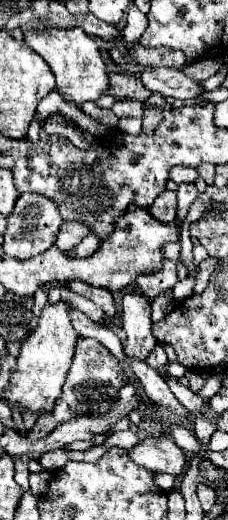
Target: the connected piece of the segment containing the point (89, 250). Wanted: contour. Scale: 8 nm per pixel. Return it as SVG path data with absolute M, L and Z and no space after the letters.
M88 234L88 236L86 236L76 248L72 248L68 254L74 256L74 258L86 258L86 256L92 256L98 246L100 246L100 238L94 236L94 234Z

